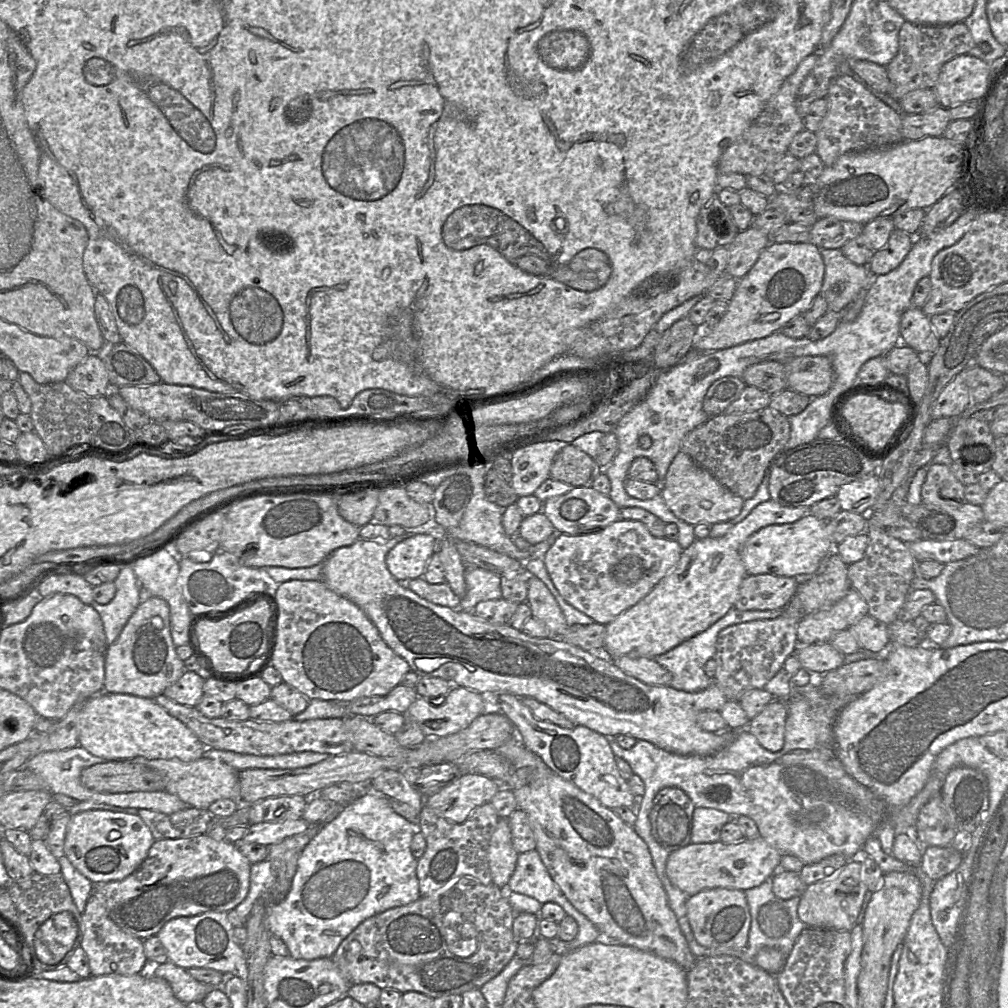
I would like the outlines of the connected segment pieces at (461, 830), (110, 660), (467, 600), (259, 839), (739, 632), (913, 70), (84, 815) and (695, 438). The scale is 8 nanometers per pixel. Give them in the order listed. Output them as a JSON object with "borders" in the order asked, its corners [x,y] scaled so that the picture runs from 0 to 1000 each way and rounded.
{"borders":[[[[486,796],[472,802],[458,816],[444,814],[421,798],[414,820],[423,832],[423,842],[414,854],[414,871],[418,889],[438,884],[458,869],[470,870],[479,878],[487,877],[484,839],[495,813]]],[[[144,590],[116,634],[106,641],[102,687],[152,693],[185,667],[175,649],[168,616],[168,601],[158,592]]],[[[462,561],[461,576],[462,589],[456,594],[454,605],[468,607],[477,596],[498,593],[497,573],[490,567],[471,561]]],[[[301,812],[283,813],[279,815],[259,815],[245,819],[244,826],[234,836],[256,836],[267,839],[276,836],[281,832],[300,826],[308,817]]],[[[788,590],[772,613],[726,620],[713,628],[707,652],[711,658],[707,676],[722,694],[733,695],[741,687],[759,683],[777,663],[780,654],[789,648],[792,642],[791,622],[798,612],[799,602]]],[[[898,21],[892,31],[891,52],[879,65],[881,77],[884,81],[880,93],[888,99],[893,99],[906,89],[925,88],[936,64],[948,56],[960,54],[966,46],[964,35],[955,22],[928,26],[909,25]]],[[[87,804],[70,809],[63,834],[69,856],[93,878],[118,874],[130,868],[146,850],[154,832],[137,809]]],[[[764,404],[737,411],[721,412],[716,410],[704,414],[699,420],[684,429],[677,437],[675,447],[684,451],[726,489],[742,496],[749,491],[765,457],[777,446],[783,433],[782,414]]]]}

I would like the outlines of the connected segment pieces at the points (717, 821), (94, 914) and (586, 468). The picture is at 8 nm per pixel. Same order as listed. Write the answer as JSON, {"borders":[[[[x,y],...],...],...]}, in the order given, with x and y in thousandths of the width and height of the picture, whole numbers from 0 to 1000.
{"borders":[[[[689,801],[686,836],[708,836],[714,833],[716,820],[726,810],[707,802]]],[[[91,887],[80,907],[82,930],[79,939],[84,943],[90,968],[122,967],[130,968],[141,963],[146,955],[142,933],[127,927],[108,910],[104,899]]],[[[567,440],[562,441],[550,454],[546,474],[569,483],[585,482],[589,455]]]]}

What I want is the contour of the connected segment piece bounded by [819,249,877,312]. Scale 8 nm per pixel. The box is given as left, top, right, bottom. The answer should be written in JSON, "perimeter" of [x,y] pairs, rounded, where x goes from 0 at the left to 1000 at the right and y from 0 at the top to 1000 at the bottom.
{"perimeter":[[[814,247],[818,271],[813,293],[821,303],[821,309],[835,310],[852,292],[868,280],[861,264],[841,258],[834,247]]]}

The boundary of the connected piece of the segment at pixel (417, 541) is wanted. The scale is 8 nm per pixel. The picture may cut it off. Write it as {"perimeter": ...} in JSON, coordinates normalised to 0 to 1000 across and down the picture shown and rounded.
{"perimeter":[[[405,529],[405,532],[393,540],[383,551],[384,564],[398,578],[420,572],[425,557],[434,547],[434,537],[429,529]]]}

